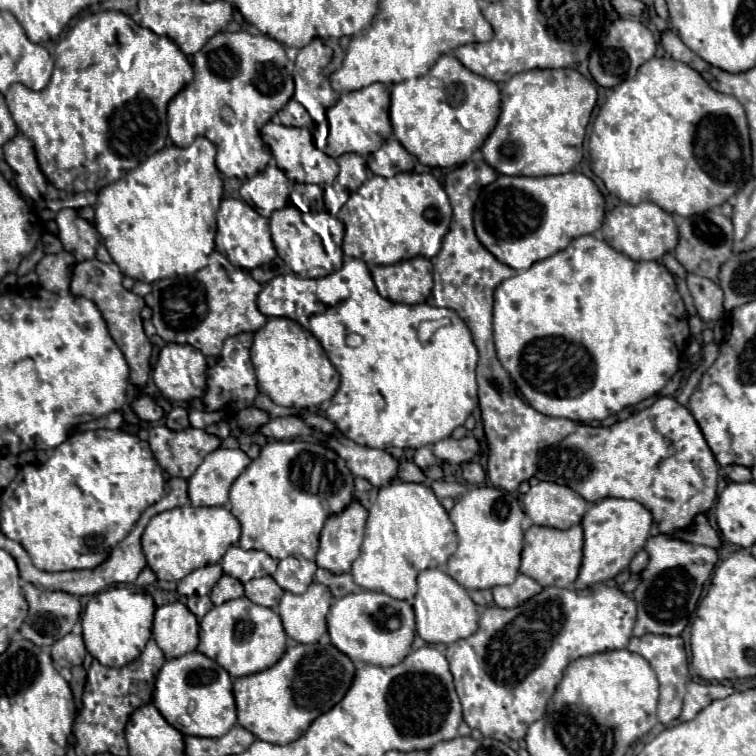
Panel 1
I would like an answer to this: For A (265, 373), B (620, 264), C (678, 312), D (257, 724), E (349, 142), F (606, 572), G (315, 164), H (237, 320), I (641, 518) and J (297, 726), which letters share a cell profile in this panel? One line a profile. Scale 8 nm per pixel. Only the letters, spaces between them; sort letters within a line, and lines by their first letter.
A
B C
D J
E
F I
G
H

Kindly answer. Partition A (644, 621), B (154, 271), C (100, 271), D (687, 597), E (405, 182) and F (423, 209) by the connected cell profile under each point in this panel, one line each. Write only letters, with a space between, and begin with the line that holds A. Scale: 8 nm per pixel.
A D
B
C
E F

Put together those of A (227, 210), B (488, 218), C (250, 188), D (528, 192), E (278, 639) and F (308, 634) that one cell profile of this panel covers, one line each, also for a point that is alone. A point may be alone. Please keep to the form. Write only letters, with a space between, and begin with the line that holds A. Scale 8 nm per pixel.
A
B D
C
E
F

